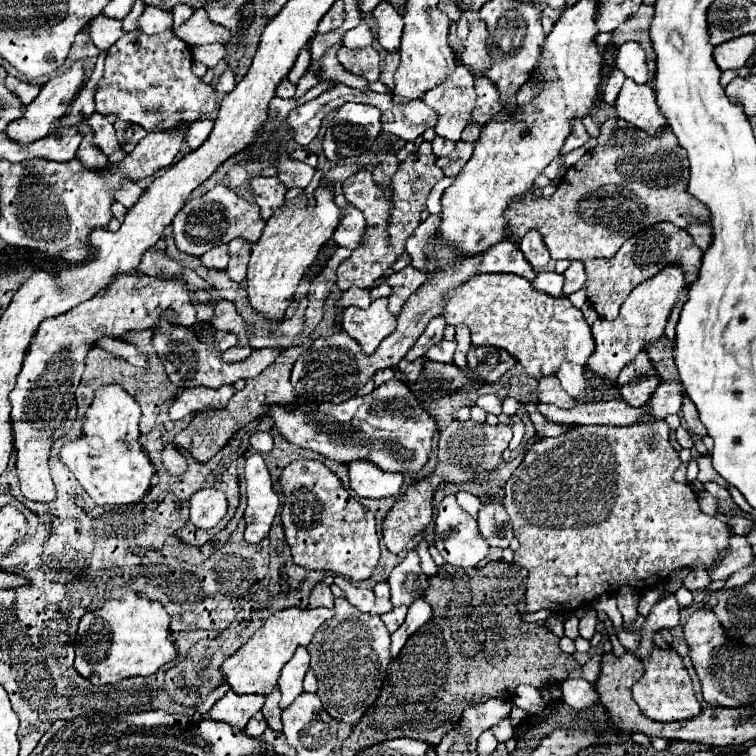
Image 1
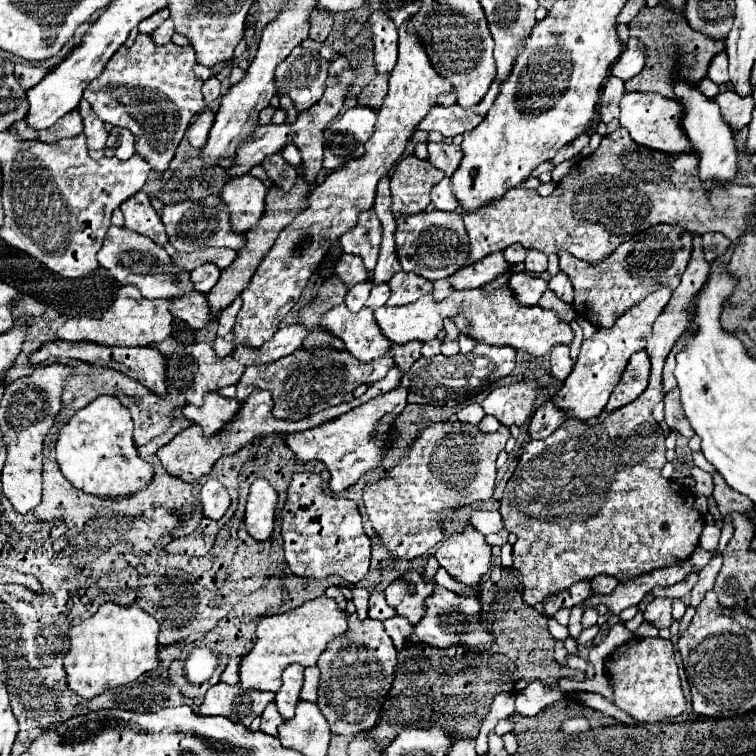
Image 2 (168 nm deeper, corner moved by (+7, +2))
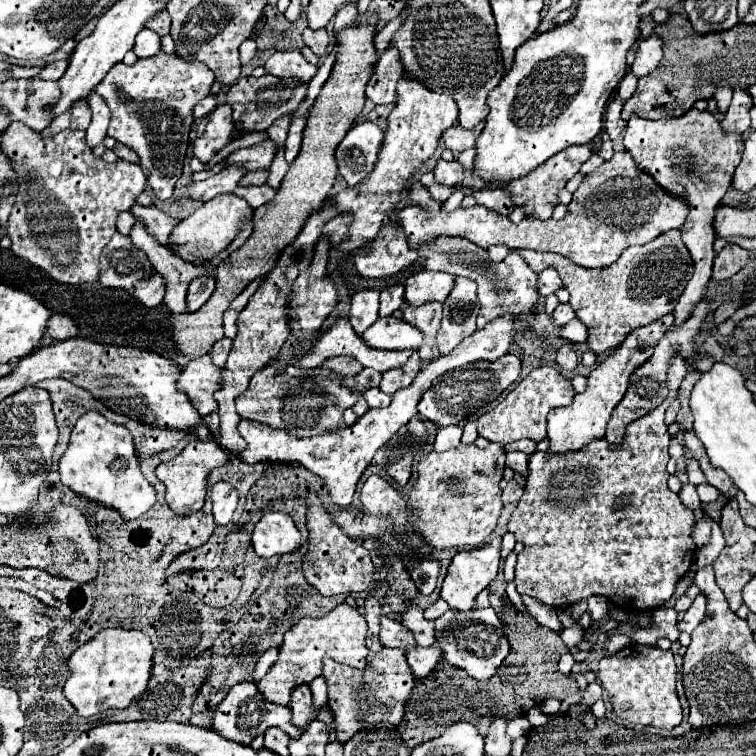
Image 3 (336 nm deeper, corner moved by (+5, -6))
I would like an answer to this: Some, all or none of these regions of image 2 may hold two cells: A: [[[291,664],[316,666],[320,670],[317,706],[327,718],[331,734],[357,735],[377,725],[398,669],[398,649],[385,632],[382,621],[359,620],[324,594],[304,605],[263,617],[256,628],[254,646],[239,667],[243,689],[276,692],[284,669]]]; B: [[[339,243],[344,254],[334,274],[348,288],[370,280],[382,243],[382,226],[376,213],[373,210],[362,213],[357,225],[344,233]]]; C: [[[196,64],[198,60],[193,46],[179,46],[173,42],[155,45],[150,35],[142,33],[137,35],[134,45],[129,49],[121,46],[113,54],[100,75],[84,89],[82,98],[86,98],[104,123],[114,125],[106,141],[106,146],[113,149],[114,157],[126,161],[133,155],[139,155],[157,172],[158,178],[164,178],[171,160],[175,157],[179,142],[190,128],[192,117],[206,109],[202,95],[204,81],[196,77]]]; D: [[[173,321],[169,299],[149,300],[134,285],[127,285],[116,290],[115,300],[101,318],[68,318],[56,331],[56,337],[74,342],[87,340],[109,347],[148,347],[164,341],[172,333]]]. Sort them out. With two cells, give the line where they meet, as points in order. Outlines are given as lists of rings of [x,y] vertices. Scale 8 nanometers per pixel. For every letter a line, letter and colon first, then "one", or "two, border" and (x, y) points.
A: two, border (348, 614), (347, 632), (336, 637), (322, 651), (318, 656), (316, 665)
B: two, border (344, 254), (357, 255), (370, 273)
C: two, border (114, 126), (122, 126), (130, 132), (134, 139), (136, 154)
D: one

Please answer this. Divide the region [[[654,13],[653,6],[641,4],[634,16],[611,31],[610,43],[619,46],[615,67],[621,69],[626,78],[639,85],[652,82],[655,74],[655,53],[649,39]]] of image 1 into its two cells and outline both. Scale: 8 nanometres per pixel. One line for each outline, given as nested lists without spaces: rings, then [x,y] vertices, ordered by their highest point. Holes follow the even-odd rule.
[[[641,4],[639,11],[631,16],[625,22],[620,23],[612,32],[610,43],[620,46],[628,42],[636,42],[641,45],[647,57],[647,65],[649,67],[650,78],[652,82],[655,74],[655,53],[649,39],[649,28],[655,10],[653,6]]]
[[[628,42],[620,45],[617,55],[614,65],[622,70],[626,78],[632,79],[639,85],[650,83],[647,57],[639,43]]]

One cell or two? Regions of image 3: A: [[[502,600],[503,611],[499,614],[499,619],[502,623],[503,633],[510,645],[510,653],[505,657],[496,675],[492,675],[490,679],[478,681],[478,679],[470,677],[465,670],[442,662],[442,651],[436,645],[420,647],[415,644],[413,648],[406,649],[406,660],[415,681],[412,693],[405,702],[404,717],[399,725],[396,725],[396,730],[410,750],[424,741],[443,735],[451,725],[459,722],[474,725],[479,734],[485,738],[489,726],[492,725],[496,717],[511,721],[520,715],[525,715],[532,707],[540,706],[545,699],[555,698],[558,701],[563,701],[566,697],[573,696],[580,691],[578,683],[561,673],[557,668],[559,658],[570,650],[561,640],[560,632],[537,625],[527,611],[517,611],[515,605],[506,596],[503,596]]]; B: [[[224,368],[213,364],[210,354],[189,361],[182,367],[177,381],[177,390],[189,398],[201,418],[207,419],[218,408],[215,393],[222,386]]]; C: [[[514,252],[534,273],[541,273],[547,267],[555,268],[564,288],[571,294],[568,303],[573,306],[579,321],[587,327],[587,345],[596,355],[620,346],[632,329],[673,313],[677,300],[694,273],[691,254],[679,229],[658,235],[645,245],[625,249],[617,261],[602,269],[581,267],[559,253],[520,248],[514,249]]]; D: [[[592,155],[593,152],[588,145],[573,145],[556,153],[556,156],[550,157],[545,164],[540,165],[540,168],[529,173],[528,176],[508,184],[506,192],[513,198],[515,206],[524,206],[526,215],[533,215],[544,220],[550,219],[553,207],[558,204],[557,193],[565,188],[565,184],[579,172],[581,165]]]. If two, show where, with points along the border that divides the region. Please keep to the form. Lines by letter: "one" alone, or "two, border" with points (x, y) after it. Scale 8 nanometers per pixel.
A: two, border (440, 660), (425, 676), (415, 678)
B: one
C: one
D: one

